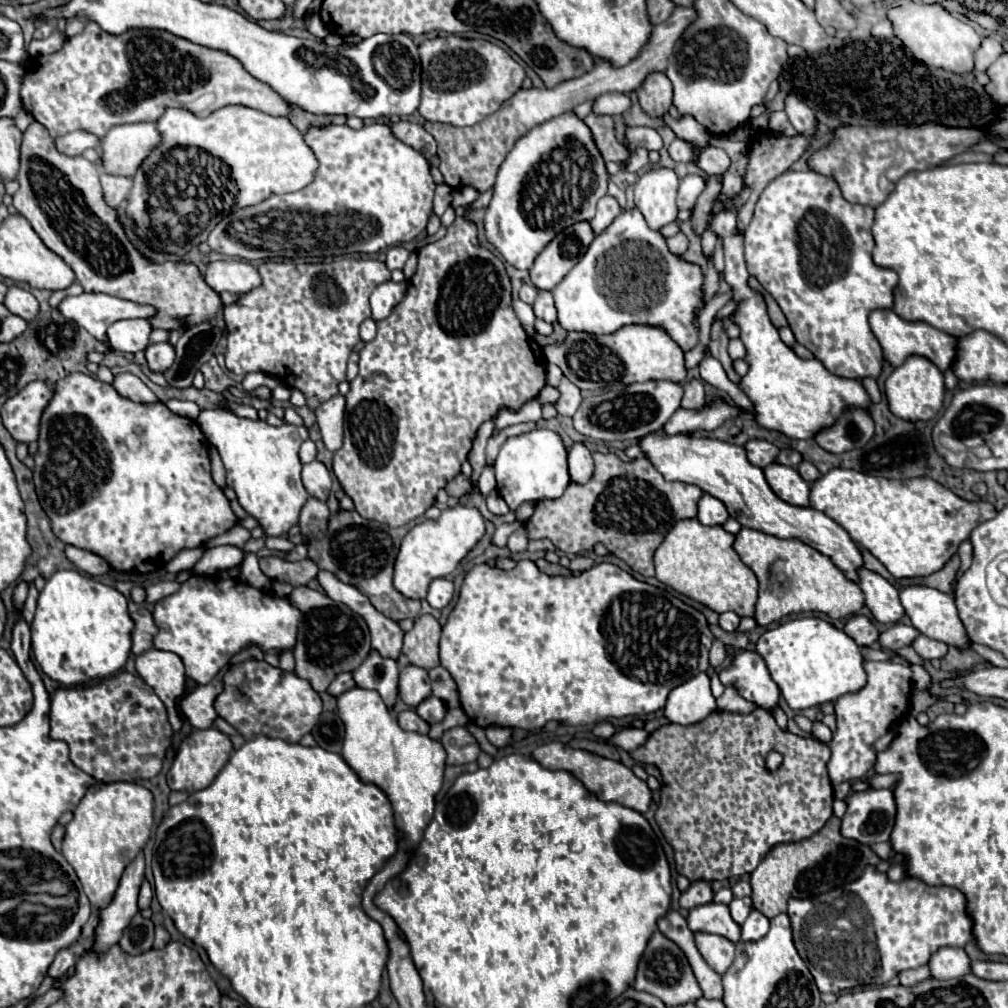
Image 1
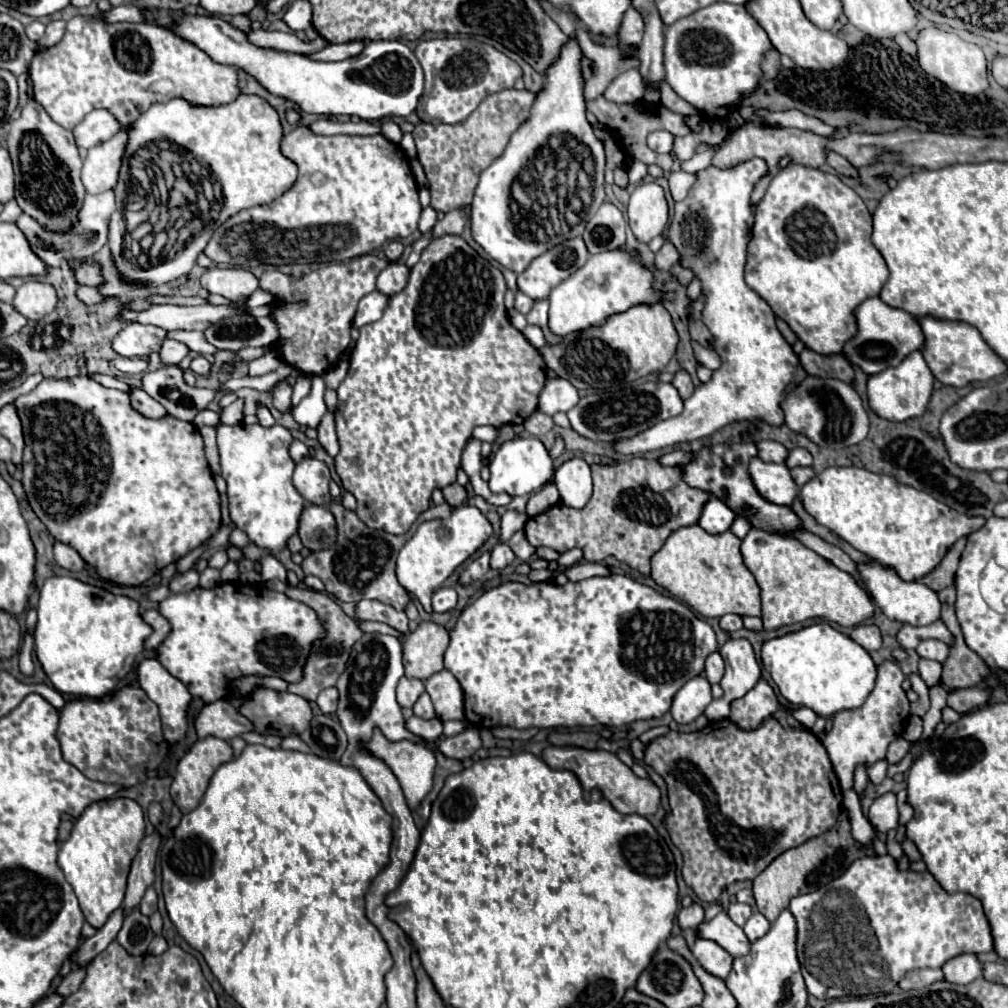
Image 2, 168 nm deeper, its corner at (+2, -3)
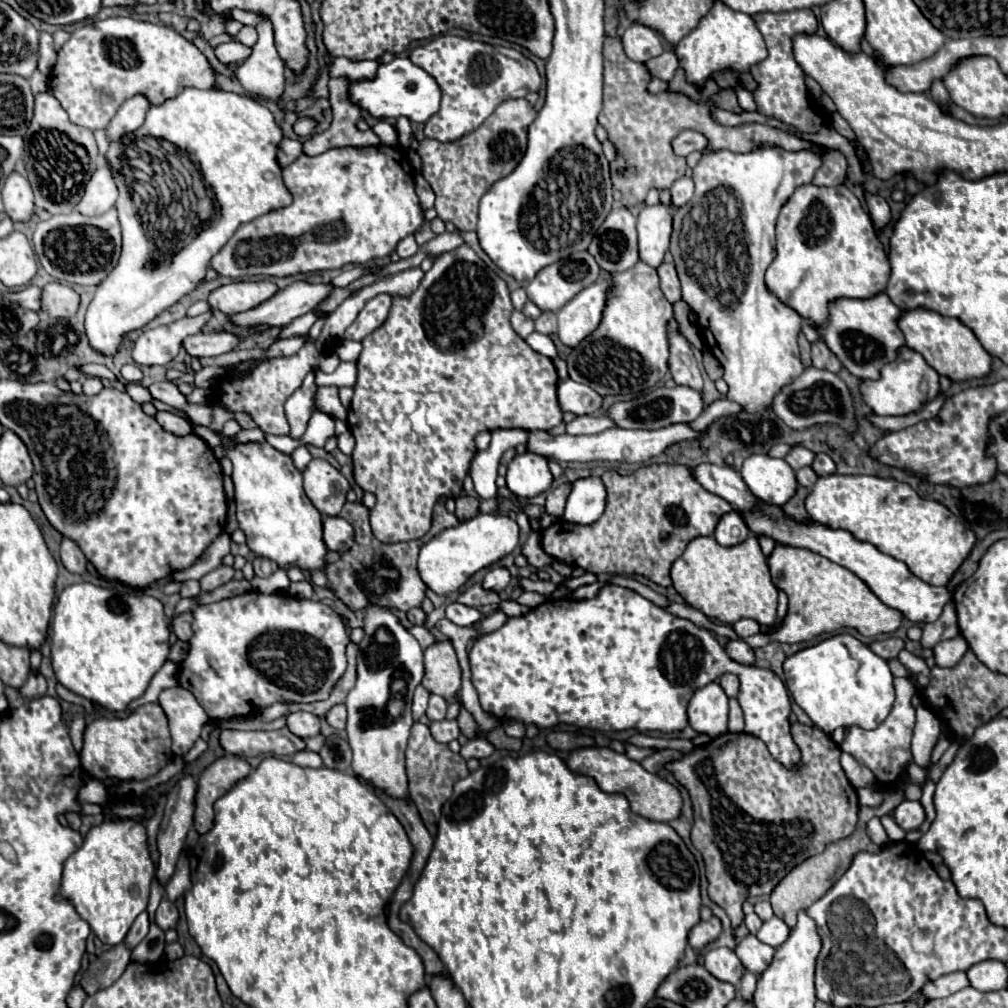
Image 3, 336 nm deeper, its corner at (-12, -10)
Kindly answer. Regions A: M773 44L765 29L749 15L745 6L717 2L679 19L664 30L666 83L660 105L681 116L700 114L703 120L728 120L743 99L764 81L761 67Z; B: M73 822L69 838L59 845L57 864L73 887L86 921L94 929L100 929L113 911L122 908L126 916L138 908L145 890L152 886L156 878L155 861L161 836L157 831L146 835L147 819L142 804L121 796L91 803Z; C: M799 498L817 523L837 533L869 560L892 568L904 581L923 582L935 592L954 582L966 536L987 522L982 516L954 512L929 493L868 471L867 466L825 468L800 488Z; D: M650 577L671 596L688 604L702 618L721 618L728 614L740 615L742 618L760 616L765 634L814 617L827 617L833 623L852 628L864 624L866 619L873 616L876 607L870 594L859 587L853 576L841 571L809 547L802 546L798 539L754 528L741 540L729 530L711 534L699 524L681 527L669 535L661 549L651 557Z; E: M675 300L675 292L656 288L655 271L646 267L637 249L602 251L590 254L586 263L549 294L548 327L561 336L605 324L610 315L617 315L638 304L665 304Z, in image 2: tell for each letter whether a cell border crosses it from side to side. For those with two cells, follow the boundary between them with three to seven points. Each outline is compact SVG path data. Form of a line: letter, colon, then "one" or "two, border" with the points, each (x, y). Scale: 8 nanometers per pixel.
A: two, border (666, 81), (677, 95), (686, 100), (699, 113)
B: two, border (146, 836), (140, 841), (128, 870), (122, 907)
C: two, border (965, 538), (959, 538), (946, 551), (943, 558), (920, 581)
D: two, border (742, 540), (739, 545), (742, 563), (759, 587), (760, 615)
E: one

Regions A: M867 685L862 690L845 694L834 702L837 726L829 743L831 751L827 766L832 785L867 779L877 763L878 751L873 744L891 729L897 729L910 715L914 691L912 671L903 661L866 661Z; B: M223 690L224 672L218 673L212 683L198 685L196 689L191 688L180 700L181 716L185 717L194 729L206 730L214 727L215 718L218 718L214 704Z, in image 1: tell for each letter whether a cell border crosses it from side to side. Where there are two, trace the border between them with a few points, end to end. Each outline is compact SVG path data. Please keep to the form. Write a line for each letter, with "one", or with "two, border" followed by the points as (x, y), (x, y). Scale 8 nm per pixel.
A: one
B: one

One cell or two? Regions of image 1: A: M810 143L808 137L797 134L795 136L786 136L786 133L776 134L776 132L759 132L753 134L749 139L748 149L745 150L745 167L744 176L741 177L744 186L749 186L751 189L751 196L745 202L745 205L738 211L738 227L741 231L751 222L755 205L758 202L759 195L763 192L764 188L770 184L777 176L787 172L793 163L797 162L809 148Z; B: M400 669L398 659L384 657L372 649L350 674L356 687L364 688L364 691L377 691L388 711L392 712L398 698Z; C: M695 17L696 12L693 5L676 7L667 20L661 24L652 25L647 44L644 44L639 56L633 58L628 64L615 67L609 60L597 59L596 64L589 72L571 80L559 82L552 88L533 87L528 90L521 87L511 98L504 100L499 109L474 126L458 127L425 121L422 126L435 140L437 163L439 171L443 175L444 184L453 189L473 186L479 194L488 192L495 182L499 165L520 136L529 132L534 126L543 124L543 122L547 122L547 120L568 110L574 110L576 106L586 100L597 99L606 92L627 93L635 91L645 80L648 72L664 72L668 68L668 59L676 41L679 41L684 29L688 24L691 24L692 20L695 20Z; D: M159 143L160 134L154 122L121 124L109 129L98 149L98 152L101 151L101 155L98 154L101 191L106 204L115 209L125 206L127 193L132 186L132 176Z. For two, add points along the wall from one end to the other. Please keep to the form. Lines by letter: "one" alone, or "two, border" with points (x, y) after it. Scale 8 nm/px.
A: one
B: one
C: one
D: two, border (101, 171), (103, 170), (108, 174), (131, 177)

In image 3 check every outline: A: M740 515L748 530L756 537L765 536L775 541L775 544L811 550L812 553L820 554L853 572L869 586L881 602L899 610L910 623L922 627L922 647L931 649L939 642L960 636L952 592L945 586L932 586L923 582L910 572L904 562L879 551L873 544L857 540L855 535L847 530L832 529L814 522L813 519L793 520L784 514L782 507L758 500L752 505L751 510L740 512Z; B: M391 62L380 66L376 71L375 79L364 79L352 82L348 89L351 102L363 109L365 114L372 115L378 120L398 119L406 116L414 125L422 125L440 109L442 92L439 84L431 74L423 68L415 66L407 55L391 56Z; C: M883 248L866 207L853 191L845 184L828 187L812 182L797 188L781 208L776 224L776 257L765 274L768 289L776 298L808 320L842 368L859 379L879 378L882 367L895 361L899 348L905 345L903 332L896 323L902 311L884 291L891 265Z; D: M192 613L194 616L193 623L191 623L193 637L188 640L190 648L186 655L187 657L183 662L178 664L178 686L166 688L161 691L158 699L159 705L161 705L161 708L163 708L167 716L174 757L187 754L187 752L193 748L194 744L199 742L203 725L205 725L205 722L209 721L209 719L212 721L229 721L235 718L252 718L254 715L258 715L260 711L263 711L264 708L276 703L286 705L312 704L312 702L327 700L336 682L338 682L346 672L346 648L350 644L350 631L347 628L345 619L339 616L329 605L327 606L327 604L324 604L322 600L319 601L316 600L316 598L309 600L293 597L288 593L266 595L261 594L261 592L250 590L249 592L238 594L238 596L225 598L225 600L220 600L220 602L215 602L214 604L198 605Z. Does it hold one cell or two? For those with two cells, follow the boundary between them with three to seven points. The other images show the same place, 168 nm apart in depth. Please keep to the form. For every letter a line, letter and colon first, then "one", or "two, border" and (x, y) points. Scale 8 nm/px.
A: two, border (951, 601), (942, 608), (941, 613), (934, 620), (920, 625)
B: one
C: two, border (884, 291), (864, 298), (837, 297), (828, 305), (825, 321), (814, 327)
D: two, border (178, 685), (186, 689), (195, 698), (209, 718)

